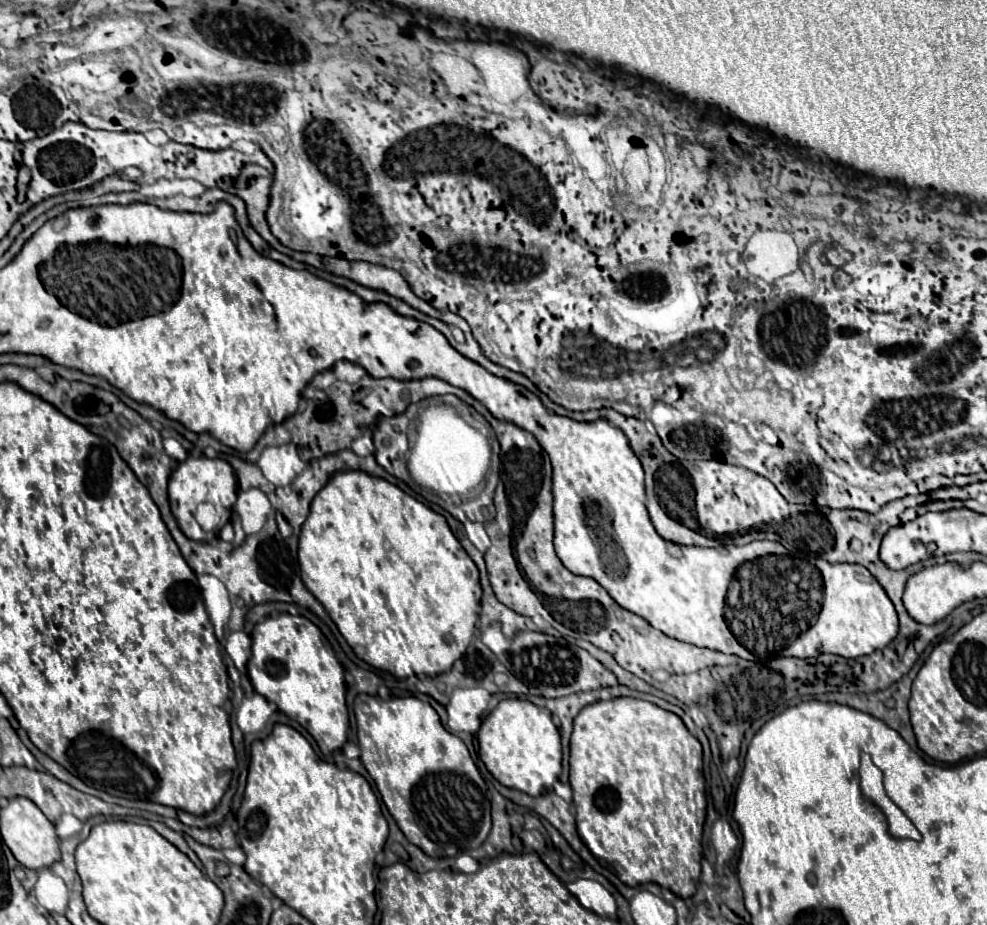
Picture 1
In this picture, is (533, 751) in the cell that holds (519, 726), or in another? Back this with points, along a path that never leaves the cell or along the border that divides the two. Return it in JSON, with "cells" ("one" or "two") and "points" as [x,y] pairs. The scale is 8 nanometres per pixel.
{"cells":"one","points":[[529,739]]}

